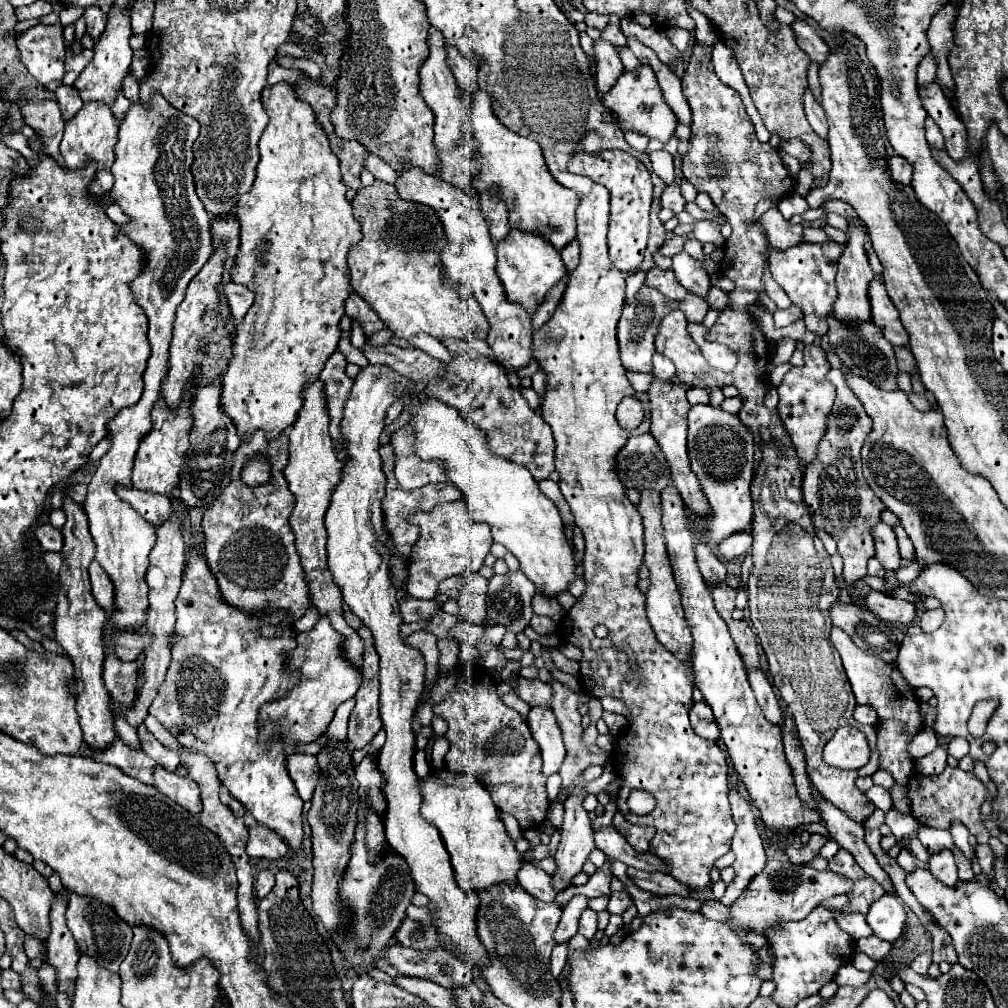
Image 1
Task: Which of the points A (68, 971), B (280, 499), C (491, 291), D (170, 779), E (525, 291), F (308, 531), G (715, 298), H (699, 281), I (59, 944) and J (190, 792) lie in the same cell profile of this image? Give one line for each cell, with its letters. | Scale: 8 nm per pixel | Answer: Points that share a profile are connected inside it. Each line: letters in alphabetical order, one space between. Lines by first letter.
A I
B
C
D J
E
F
G
H

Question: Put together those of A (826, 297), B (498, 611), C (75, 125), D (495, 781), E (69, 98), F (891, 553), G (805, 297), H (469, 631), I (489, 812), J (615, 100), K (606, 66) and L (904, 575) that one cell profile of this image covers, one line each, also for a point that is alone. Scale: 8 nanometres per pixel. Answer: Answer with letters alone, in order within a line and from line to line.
A G
B
C
D
E
F
H
I
J
K
L

